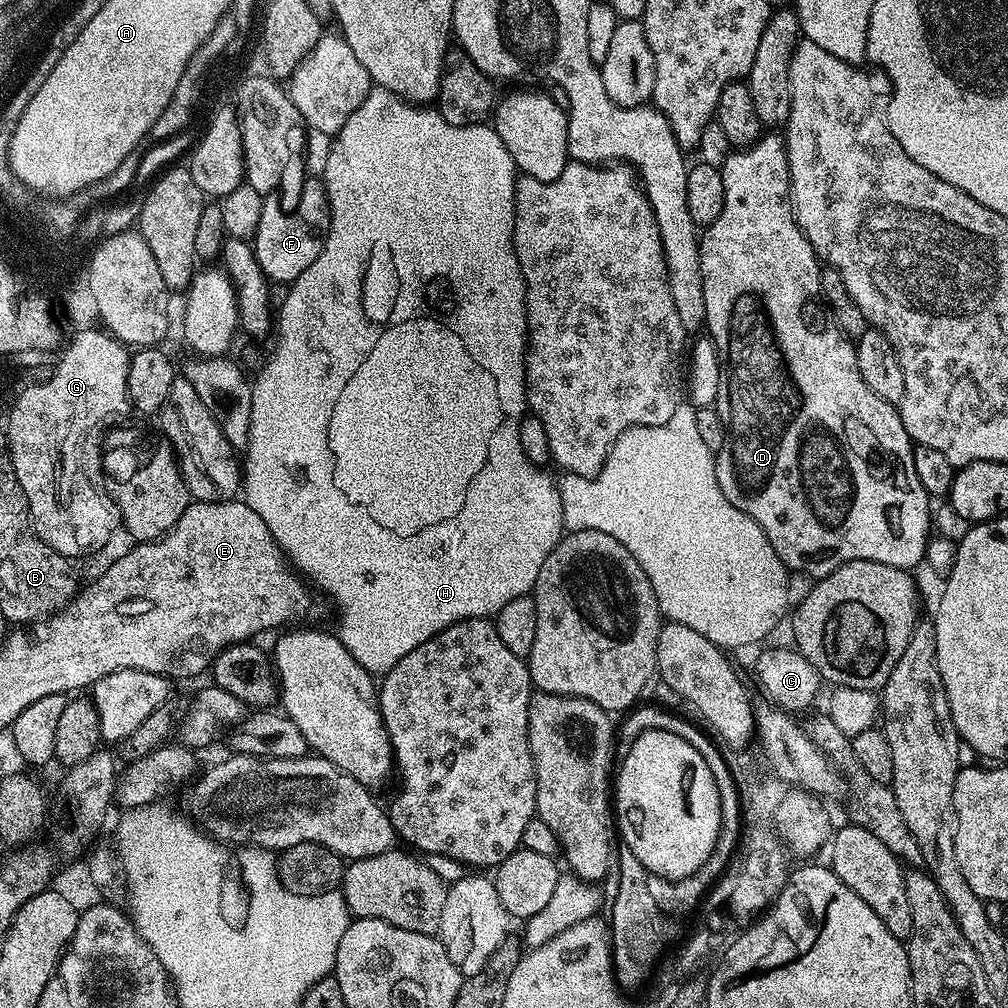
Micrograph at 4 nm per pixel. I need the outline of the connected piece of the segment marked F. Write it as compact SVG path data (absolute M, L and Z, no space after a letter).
M308 178L305 181L300 188L300 201L297 202L293 212L272 212L272 208L268 206L262 210L262 218L258 222L258 230L254 237L254 249L256 258L269 281L291 282L298 279L302 270L306 270L306 266L310 266L324 249L328 231L332 225L332 208L328 204L328 191L324 189L323 179Z

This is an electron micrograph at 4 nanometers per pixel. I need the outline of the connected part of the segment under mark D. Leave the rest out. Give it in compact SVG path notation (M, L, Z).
M761 135L756 143L729 154L720 168L720 173L724 187L722 214L718 214L713 224L705 227L700 236L700 269L706 298L706 314L702 320L703 323L708 323L707 335L714 342L720 359L720 385L714 409L724 423L724 445L714 456L715 482L734 507L754 518L758 526L762 526L770 546L780 561L784 563L785 568L793 572L819 578L828 576L836 568L841 568L851 560L869 560L905 570L915 569L915 564L919 565L923 561L924 551L930 539L930 508L928 512L930 497L922 482L918 482L918 474L914 470L912 457L914 442L902 426L897 405L878 398L878 394L874 394L874 390L870 390L870 386L862 382L862 374L858 374L855 343L836 325L836 317L822 299L821 261L792 216L788 194L788 153L785 137Z

